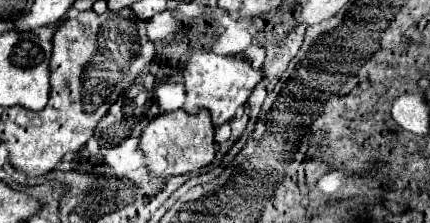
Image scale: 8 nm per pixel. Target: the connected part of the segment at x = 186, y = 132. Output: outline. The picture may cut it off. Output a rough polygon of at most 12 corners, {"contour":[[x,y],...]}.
{"contour":[[209,110],[163,112],[139,148],[153,176],[215,160]]}

